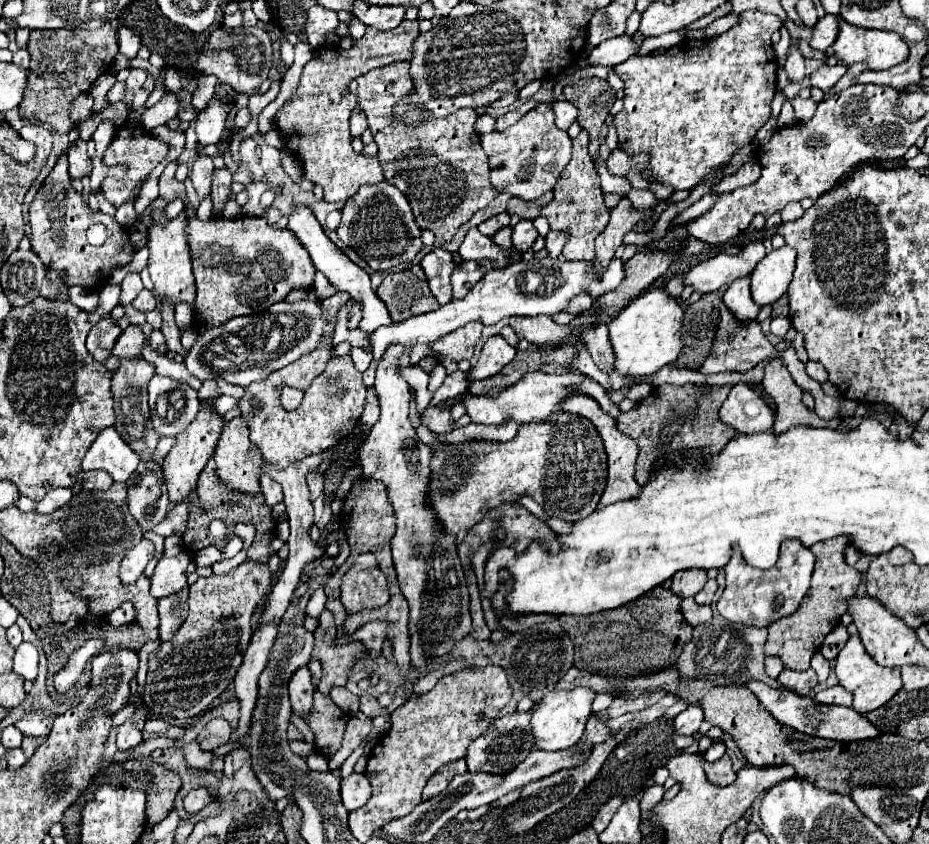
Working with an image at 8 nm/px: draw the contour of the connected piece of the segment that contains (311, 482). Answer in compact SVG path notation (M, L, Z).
M310 471L308 477L306 477L306 481L308 481L308 489L310 489L310 499L314 501L314 499L322 493L324 477L322 477L322 473L318 473L318 471Z

